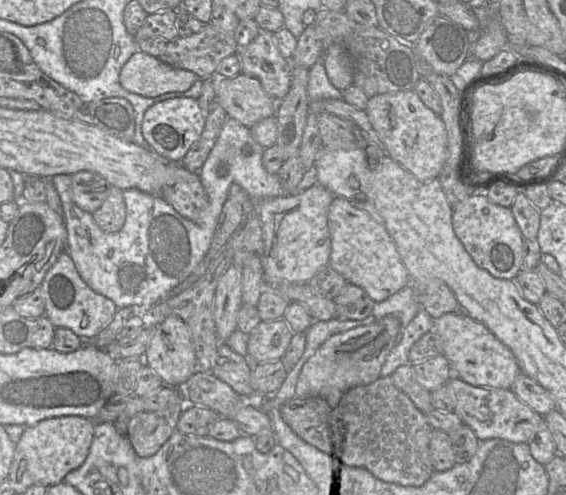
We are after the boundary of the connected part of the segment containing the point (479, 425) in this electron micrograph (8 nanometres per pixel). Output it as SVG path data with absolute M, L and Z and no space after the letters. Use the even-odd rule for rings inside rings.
M451 376L447 384L456 397L454 413L474 431L480 441L501 438L512 443L528 444L541 424L545 423L543 416L522 402L510 389L472 386L456 376Z

